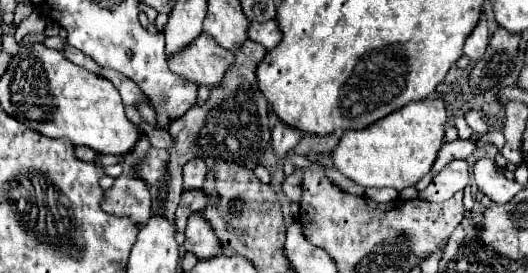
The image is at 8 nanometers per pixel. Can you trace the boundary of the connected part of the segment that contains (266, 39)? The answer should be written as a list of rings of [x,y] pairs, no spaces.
[[[252,21],[250,27],[248,27],[248,39],[254,41],[254,43],[260,43],[262,47],[266,49],[272,49],[280,43],[282,39],[282,33],[276,25],[276,21],[266,21],[266,23],[258,23],[258,21]]]

